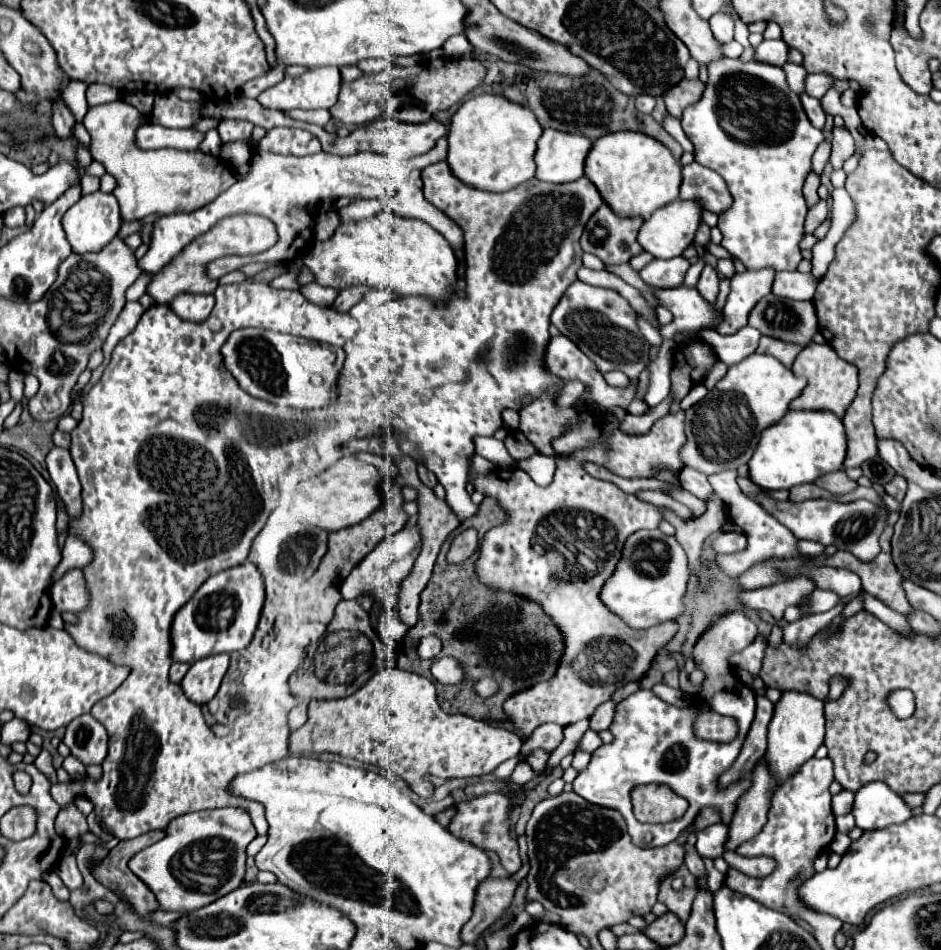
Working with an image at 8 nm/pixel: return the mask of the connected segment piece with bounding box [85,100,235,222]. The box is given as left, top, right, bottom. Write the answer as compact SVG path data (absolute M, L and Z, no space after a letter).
M121 100L93 106L85 116L85 128L91 134L91 156L117 180L113 194L118 200L123 222L140 220L152 214L165 216L195 210L227 190L227 186L235 184L235 176L231 174L227 162L213 156L173 148L137 148L135 130L147 120L149 116L143 118L143 114Z

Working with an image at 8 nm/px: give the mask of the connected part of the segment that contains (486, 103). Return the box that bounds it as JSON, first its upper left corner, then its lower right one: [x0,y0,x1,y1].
[447,94,543,192]

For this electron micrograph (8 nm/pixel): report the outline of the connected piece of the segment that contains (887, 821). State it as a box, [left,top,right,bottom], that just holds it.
[855,782,913,830]

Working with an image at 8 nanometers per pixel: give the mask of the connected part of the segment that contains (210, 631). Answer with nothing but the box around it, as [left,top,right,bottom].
[171,560,265,662]

